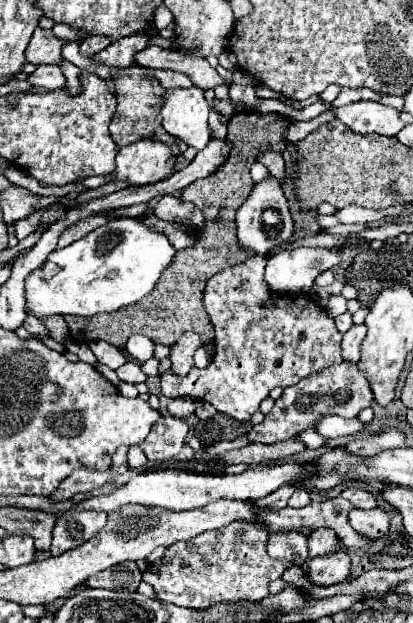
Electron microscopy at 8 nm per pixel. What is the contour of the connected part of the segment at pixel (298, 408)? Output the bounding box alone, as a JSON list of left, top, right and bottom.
[246,362,372,444]

